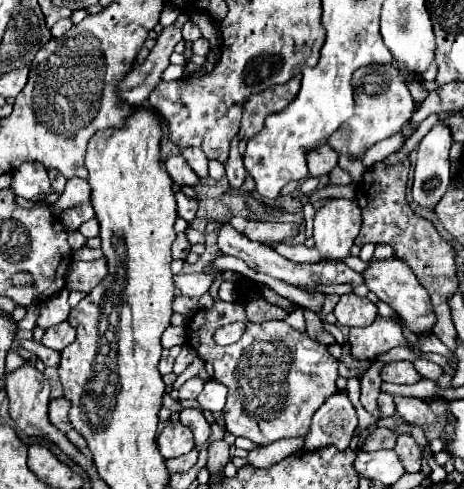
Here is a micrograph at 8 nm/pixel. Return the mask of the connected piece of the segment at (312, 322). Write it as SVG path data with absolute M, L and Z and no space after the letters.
M304 309L304 317L306 317L306 331L308 331L308 335L310 335L312 339L322 341L322 343L326 343L326 345L334 345L334 343L336 343L334 337L332 337L328 331L324 331L322 321L320 321L320 317L318 317L316 313Z

